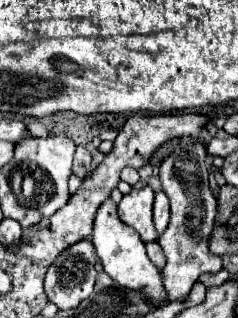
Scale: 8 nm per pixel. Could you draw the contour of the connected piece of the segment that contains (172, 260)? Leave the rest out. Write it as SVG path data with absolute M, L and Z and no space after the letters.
M194 140L188 146L174 150L160 164L160 182L162 190L170 200L170 222L160 236L158 244L162 246L168 262L164 266L164 286L168 292L168 300L184 300L194 282L204 272L220 272L222 258L212 256L208 250L208 236L214 228L216 216L216 198L208 186L208 168L206 168L206 146Z

